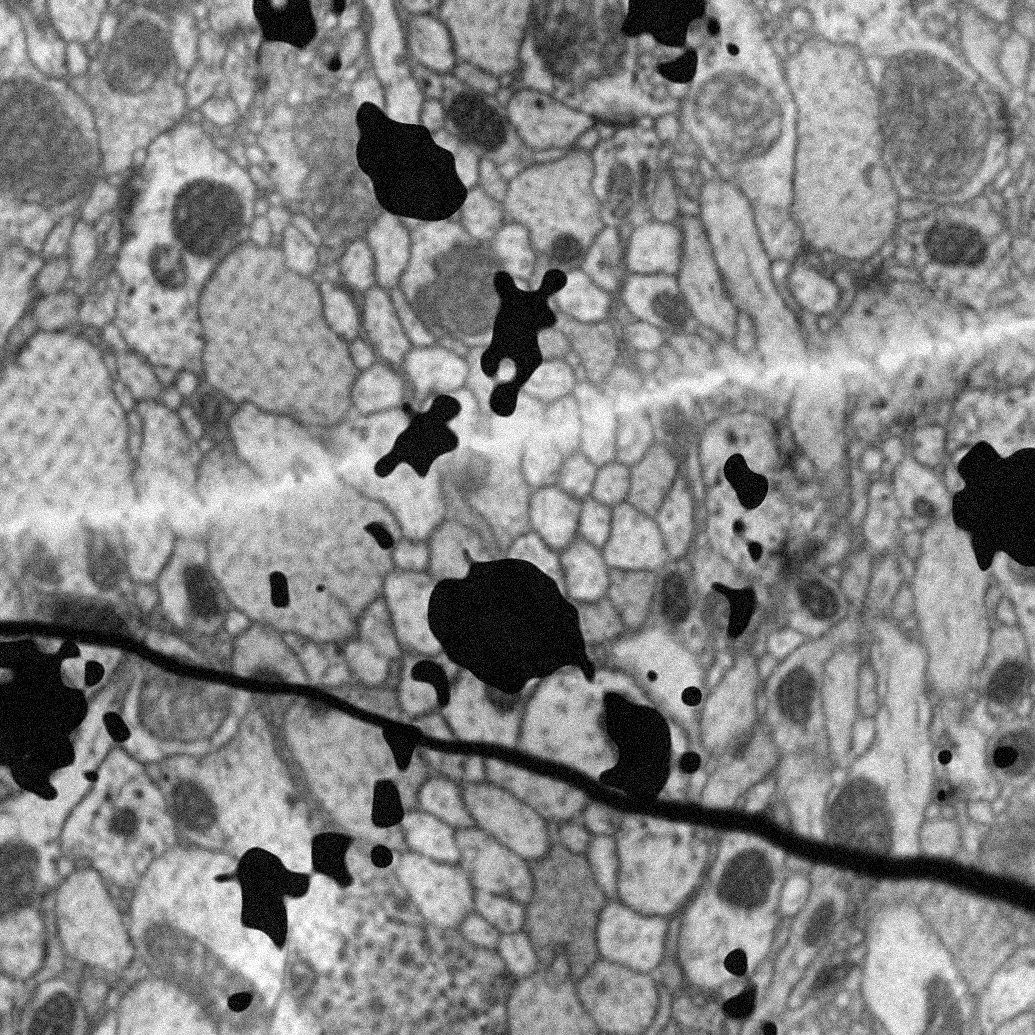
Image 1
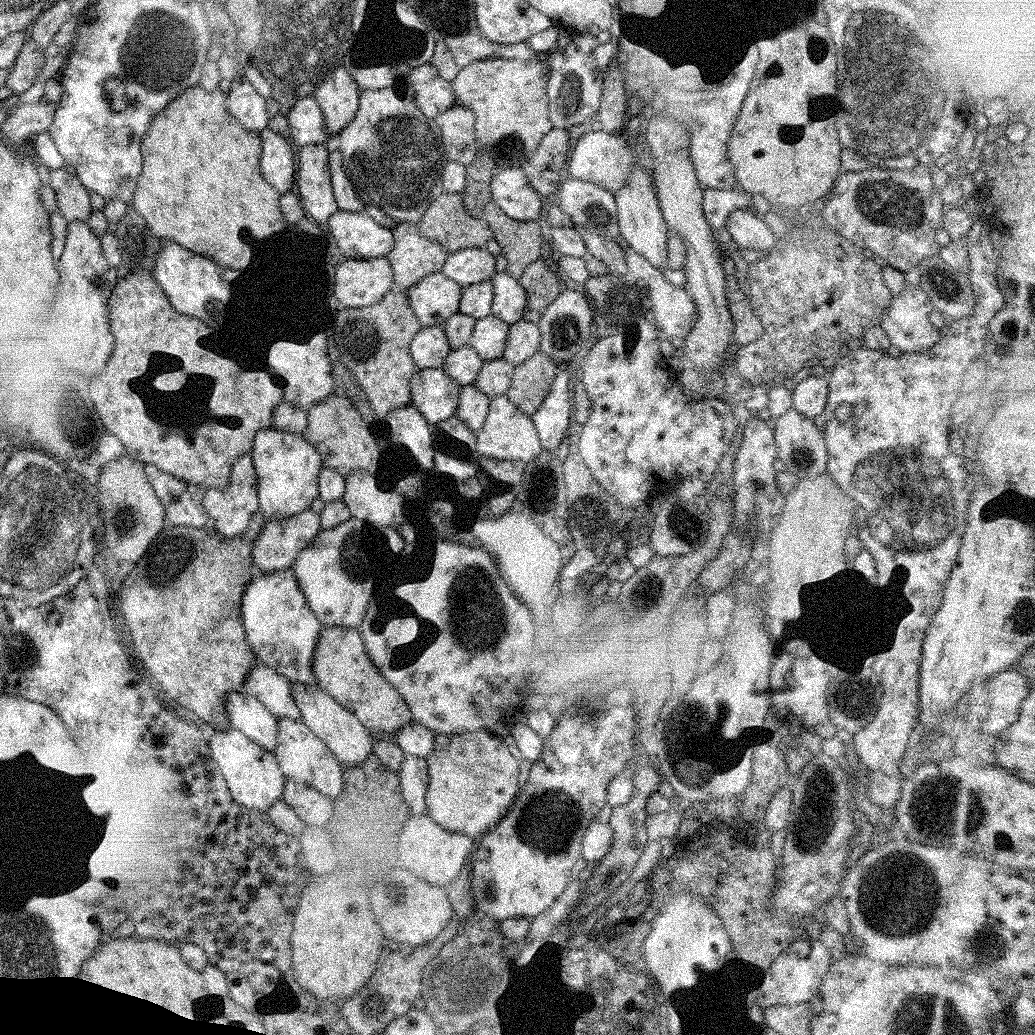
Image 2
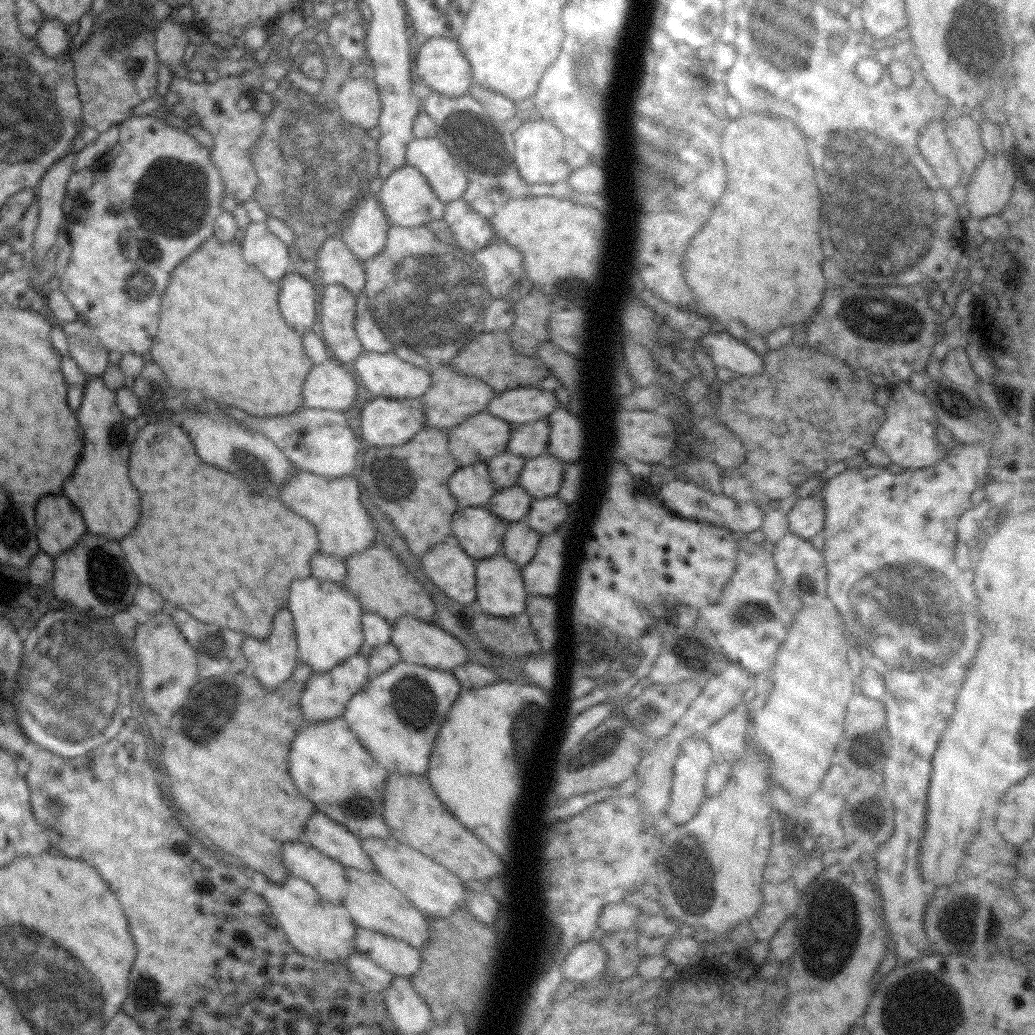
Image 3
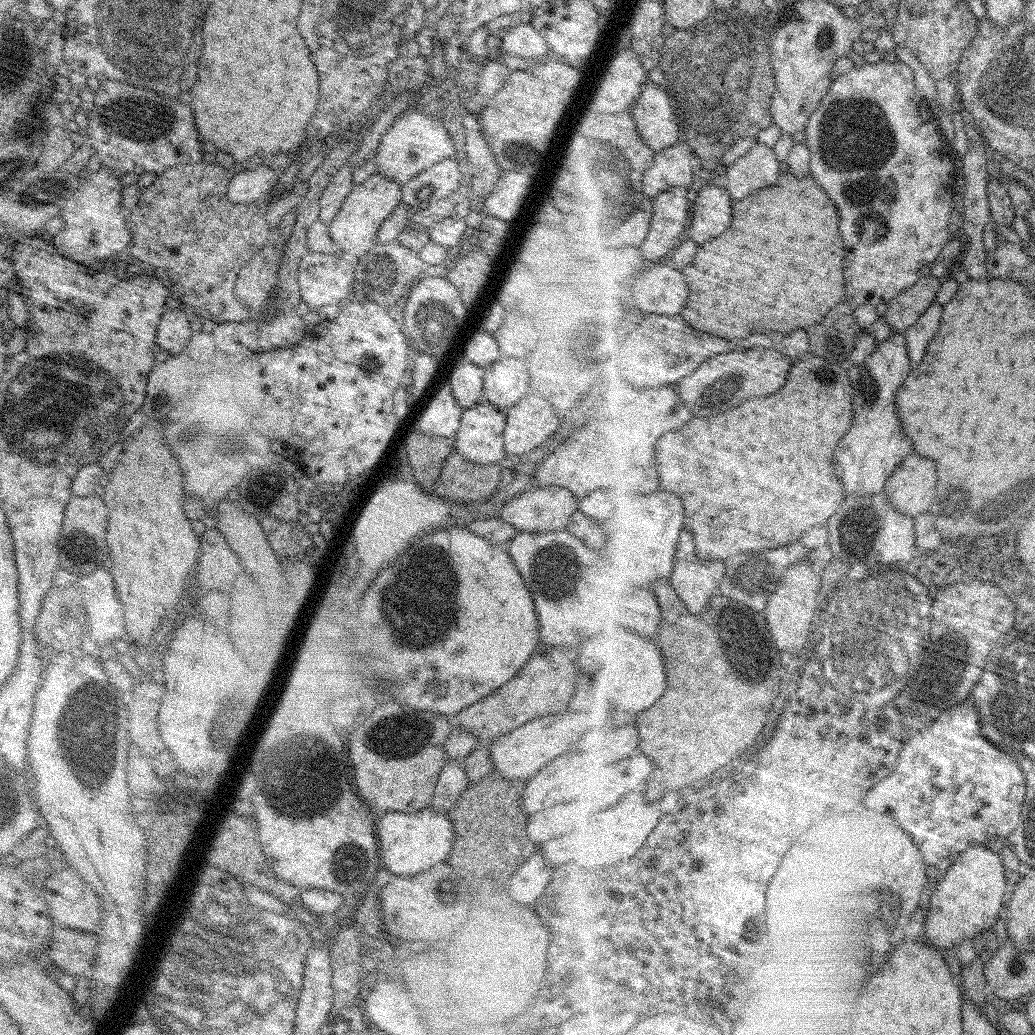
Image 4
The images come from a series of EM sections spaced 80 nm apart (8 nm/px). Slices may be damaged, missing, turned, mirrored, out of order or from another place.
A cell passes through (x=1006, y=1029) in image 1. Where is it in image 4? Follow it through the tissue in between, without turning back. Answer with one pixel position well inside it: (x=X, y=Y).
(x=72, y=951)

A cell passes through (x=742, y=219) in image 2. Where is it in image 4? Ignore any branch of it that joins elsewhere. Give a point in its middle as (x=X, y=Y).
(x=244, y=187)

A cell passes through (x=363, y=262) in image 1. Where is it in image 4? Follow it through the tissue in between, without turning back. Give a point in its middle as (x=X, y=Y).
(x=671, y=168)

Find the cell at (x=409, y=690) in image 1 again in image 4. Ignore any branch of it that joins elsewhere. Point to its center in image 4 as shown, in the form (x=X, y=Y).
(x=636, y=607)

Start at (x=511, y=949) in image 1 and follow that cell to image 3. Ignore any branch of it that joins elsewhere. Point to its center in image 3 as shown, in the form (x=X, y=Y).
(x=408, y=1009)

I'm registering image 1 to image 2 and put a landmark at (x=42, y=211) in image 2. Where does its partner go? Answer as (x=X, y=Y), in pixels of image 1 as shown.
(x=118, y=403)

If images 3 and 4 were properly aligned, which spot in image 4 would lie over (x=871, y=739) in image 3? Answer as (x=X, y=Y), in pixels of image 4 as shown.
(x=78, y=537)

